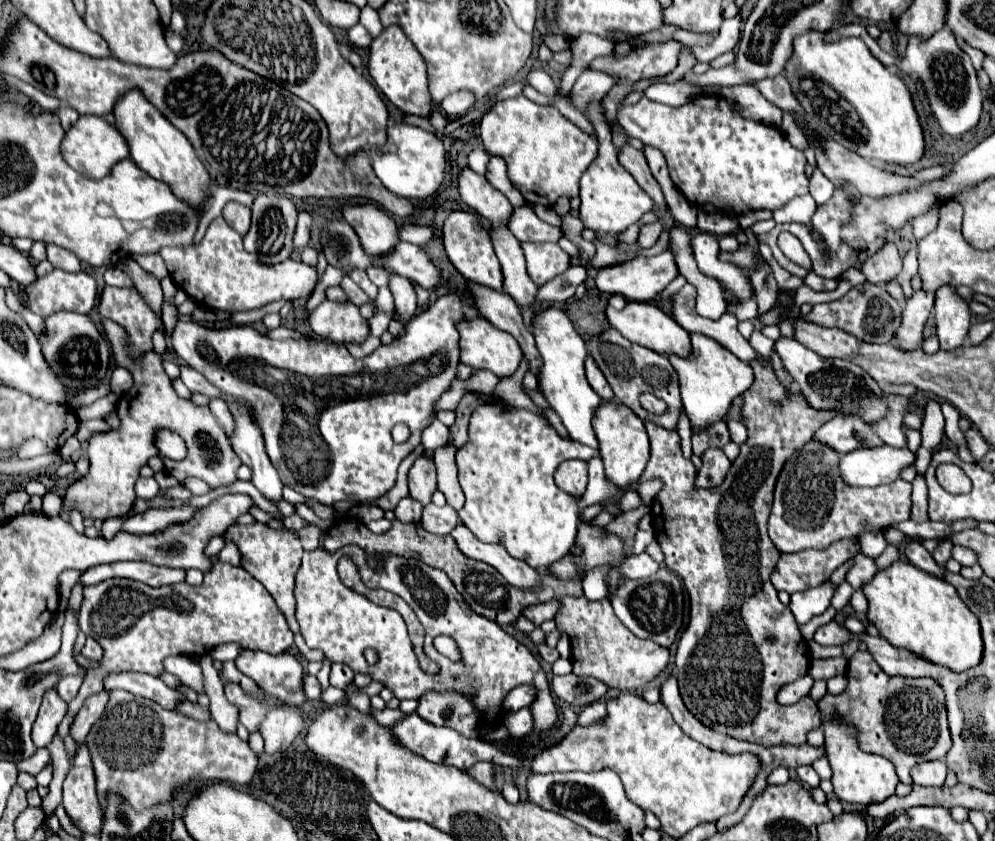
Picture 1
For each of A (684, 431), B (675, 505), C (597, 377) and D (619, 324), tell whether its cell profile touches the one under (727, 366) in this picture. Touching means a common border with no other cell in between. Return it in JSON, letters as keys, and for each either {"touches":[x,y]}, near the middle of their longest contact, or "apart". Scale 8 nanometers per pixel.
{"A":{"touches":[688,419]},"B":{"touches":[753,378]},"C":"apart","D":{"touches":[681,355]}}

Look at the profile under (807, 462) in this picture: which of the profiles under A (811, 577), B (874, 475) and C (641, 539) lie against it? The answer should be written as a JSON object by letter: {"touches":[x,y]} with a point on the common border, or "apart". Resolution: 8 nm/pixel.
{"A":{"touches":[818,549]},"B":{"touches":[859,486]},"C":"apart"}

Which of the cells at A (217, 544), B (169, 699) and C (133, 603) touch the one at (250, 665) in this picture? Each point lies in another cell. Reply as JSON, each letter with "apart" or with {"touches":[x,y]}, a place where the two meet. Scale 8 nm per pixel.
{"A":"apart","B":"apart","C":{"touches":[265,651]}}

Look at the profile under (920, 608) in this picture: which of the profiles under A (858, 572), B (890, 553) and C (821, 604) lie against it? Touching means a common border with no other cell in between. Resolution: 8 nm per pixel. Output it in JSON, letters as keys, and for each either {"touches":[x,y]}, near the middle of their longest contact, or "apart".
{"A":{"touches":[868,578]},"B":{"touches":[888,565]},"C":"apart"}

